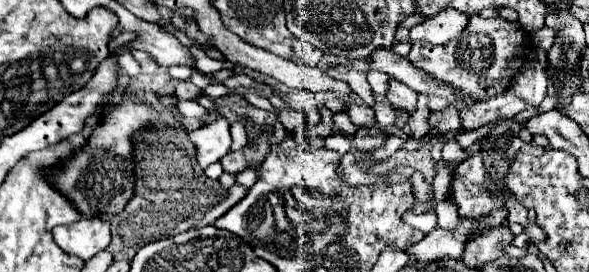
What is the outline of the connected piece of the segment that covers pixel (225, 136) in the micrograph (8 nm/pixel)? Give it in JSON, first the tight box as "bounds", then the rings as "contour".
{"bounds":[189,118,231,168],"contour":[[[215,118],[211,124],[201,126],[189,134],[191,142],[197,146],[197,160],[201,168],[221,160],[231,148],[231,132],[227,118]]]}

